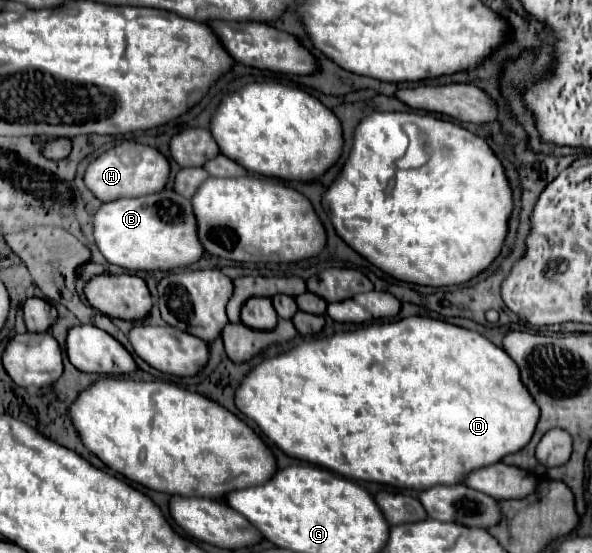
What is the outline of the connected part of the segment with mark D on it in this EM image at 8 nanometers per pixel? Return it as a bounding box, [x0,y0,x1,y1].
[235,316,539,490]

